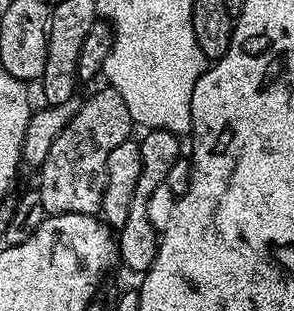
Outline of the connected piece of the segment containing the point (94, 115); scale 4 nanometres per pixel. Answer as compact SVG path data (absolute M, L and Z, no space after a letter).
M103 87L94 93L78 109L78 114L67 120L58 137L51 143L46 158L40 161L42 178L36 191L44 203L47 214L88 213L97 214L102 208L102 196L106 186L108 155L112 147L120 147L130 136L132 122L124 99L115 89Z

